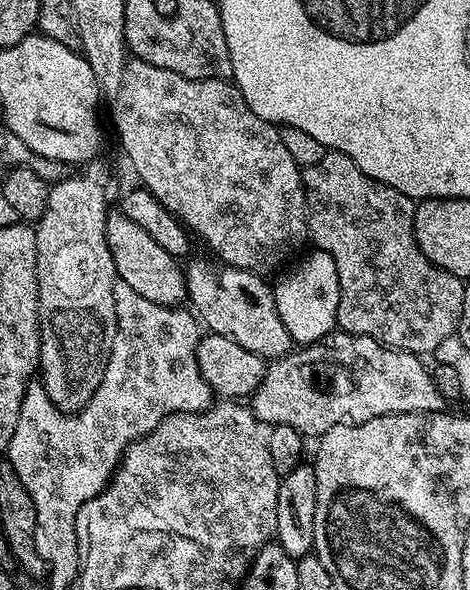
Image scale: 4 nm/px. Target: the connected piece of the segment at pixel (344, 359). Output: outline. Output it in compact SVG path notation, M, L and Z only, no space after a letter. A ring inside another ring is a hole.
M340 330L334 331L327 342L321 342L312 350L293 350L289 355L274 360L266 367L263 382L252 394L253 413L269 425L286 424L299 430L306 438L320 438L327 430L344 424L362 424L376 416L394 416L404 412L444 412L447 401L435 390L433 373L420 355L398 352L366 336L350 336Z

